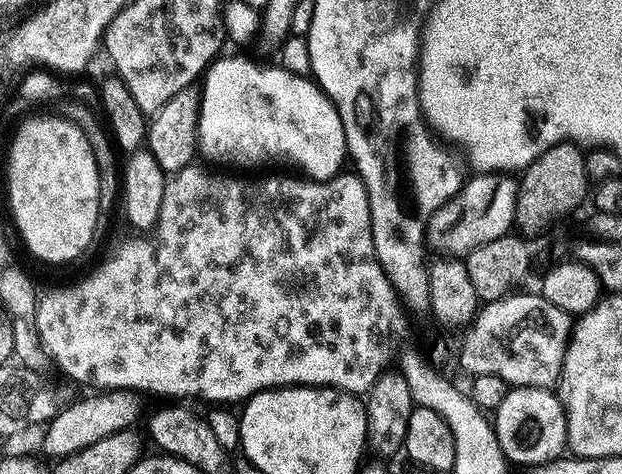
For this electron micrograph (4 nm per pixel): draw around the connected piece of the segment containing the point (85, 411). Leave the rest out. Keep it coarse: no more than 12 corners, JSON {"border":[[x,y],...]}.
{"border":[[104,389],[61,406],[44,451],[78,453],[143,416],[141,392]]}

